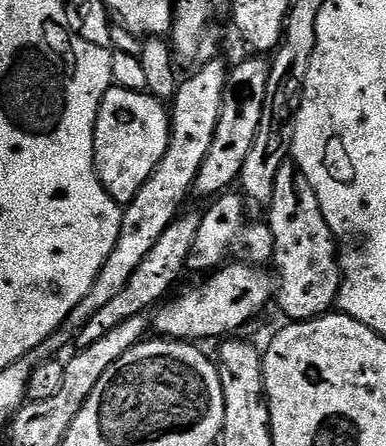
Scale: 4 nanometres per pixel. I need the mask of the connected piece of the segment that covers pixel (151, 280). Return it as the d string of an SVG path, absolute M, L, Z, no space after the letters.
M181 213L176 216L175 221L166 229L166 233L162 233L162 237L158 237L154 249L150 249L150 253L146 253L142 265L138 265L138 269L134 269L134 277L130 277L130 281L126 281L126 289L122 289L122 293L118 293L118 297L114 297L114 301L110 301L110 305L100 309L94 317L90 317L88 323L79 328L78 343L80 339L81 348L94 345L108 331L118 329L124 321L130 321L135 315L151 312L169 294L167 291L179 281L180 274L185 274L190 248L194 246L194 237L198 237L198 225L200 224L199 214L188 214Z

